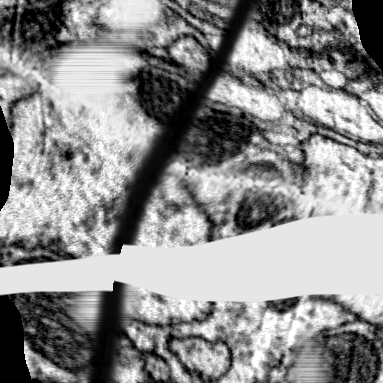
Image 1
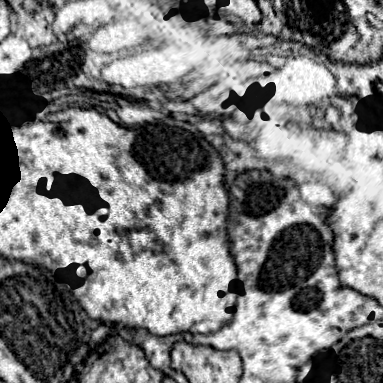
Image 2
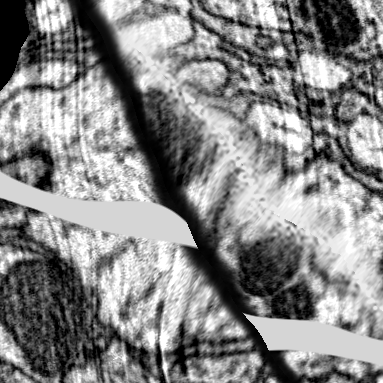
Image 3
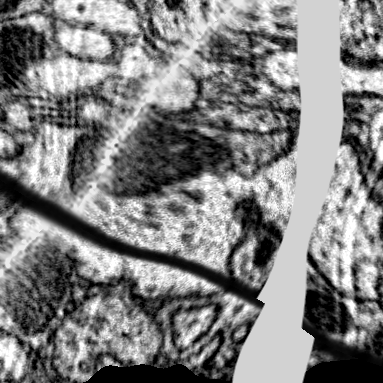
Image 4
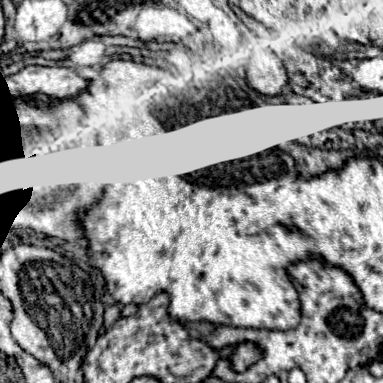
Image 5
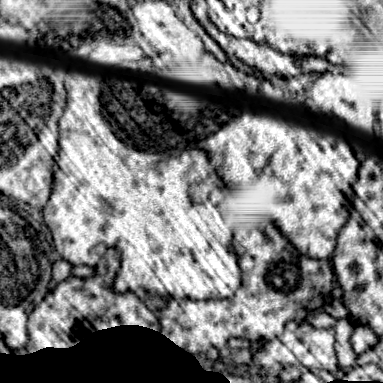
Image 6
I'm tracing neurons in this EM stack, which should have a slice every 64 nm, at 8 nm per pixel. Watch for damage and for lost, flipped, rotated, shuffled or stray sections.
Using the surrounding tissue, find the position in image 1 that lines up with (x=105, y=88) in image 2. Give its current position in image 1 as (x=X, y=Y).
(x=92, y=38)

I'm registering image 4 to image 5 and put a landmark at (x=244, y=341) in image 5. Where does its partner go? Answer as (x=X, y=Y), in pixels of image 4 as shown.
(x=194, y=313)

